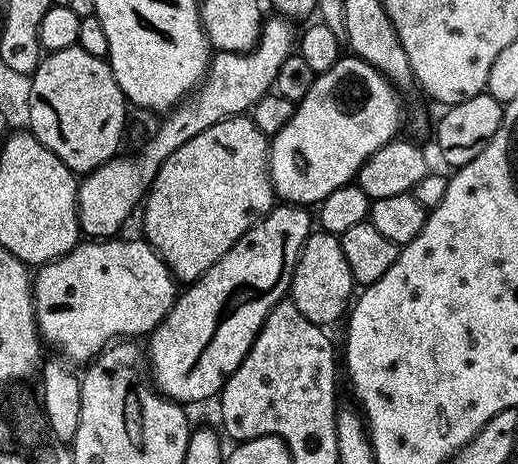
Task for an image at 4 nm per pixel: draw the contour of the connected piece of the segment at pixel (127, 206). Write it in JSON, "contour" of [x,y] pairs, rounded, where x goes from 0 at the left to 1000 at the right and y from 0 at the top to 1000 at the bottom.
{"contour":[[[544,37],[525,39],[517,39],[508,50],[500,91],[490,108],[475,112],[417,108],[409,116],[400,159],[392,177],[384,181],[380,200],[355,213],[351,222],[332,231],[328,239],[313,250],[315,267],[301,278],[299,293],[278,313],[276,328],[263,343],[218,341],[203,356],[166,371],[151,388],[149,446],[153,448],[153,494],[162,509],[174,511],[183,519],[205,519],[228,509],[232,504],[230,496],[243,485],[245,470],[259,455],[263,461],[264,448],[270,444],[272,431],[282,422],[292,392],[299,388],[299,375],[305,373],[311,356],[336,325],[349,321],[349,313],[357,313],[357,304],[380,295],[380,287],[403,278],[403,269],[419,269],[419,261],[434,261],[454,248],[477,248],[485,233],[496,226],[496,218],[504,218],[504,209],[519,203],[531,185],[535,153],[542,149],[542,140],[550,140],[550,131],[573,101],[573,67],[569,71],[568,63],[562,60],[566,56],[564,43]]]}

